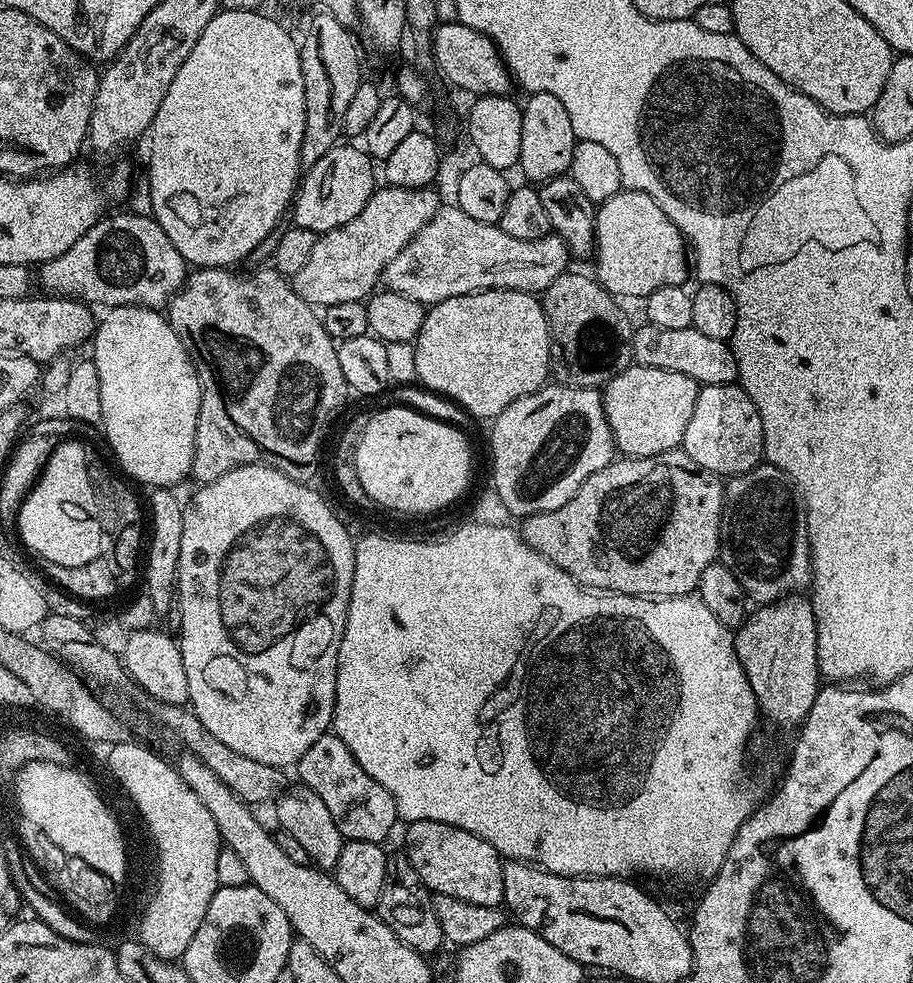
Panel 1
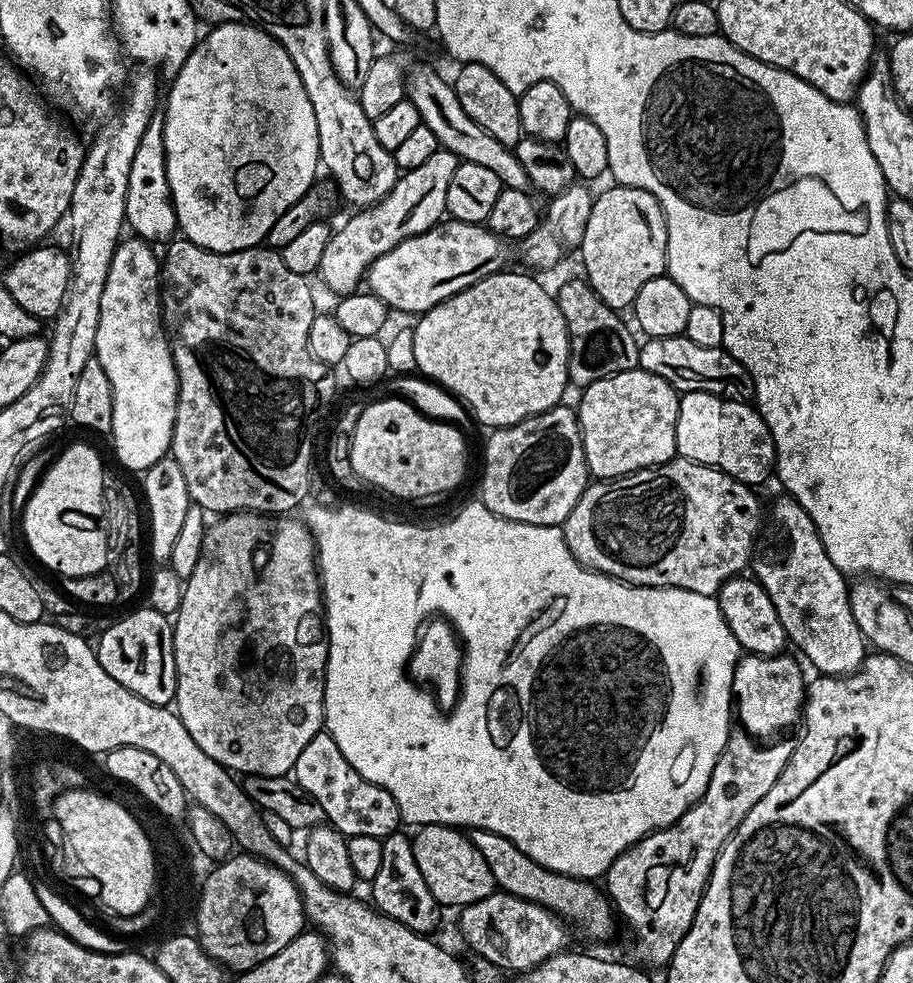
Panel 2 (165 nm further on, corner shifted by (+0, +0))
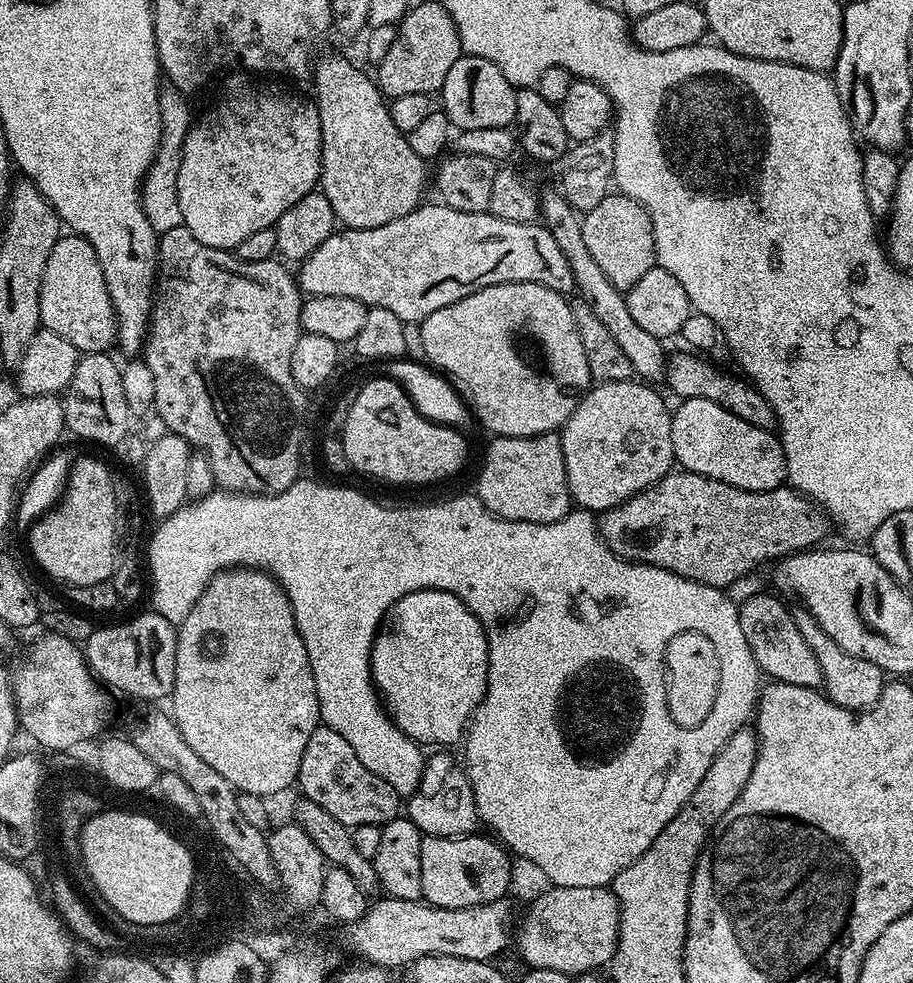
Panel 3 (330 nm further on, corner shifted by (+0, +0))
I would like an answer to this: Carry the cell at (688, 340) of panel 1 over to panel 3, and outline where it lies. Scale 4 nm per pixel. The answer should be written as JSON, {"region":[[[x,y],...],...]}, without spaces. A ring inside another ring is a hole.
{"region":[[[683,350],[677,356],[669,355],[666,360],[664,370],[664,380],[672,387],[672,392],[676,398],[689,400],[690,398],[706,398],[710,402],[718,402],[726,410],[738,414],[750,426],[758,426],[762,430],[772,432],[777,427],[776,415],[771,406],[753,384],[739,375],[731,376],[728,372],[723,372],[700,354],[693,354],[691,351]]]}

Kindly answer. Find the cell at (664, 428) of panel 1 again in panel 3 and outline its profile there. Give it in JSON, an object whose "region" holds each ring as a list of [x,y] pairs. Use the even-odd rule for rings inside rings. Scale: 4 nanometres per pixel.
{"region":[[[636,378],[597,383],[559,429],[568,493],[577,509],[603,514],[673,471],[676,455],[670,438],[670,404],[668,408],[652,388],[651,383]]]}

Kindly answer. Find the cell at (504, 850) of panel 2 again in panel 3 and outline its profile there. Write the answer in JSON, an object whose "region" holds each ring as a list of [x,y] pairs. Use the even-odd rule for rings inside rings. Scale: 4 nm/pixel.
{"region":[[[448,750],[433,751],[433,756],[427,757],[424,765],[424,773],[418,778],[416,791],[406,800],[406,815],[410,822],[414,822],[414,826],[418,826],[418,830],[423,832],[425,836],[441,836],[442,838],[450,838],[451,836],[471,836],[479,833],[482,828],[482,821],[478,814],[478,806],[474,798],[474,790],[472,784],[468,781],[468,773],[465,765],[460,764],[451,756],[453,754]]]}

